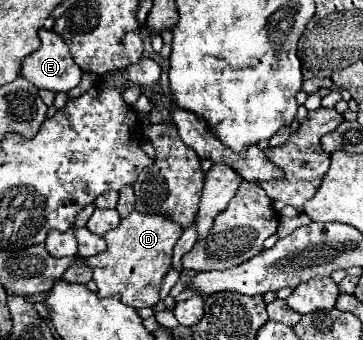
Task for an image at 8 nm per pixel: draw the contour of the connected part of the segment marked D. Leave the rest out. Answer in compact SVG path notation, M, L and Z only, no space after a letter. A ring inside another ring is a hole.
M132 212L120 220L120 226L104 236L108 248L102 254L86 258L86 264L94 268L94 280L98 284L98 296L122 294L122 302L132 308L154 306L160 300L160 288L166 272L172 266L172 250L182 234L182 226L170 216Z

